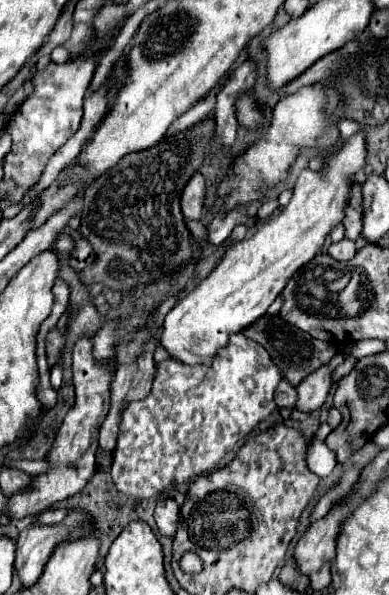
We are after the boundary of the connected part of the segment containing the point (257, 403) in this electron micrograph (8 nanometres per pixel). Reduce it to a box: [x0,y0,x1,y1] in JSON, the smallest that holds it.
[110,334,282,500]

